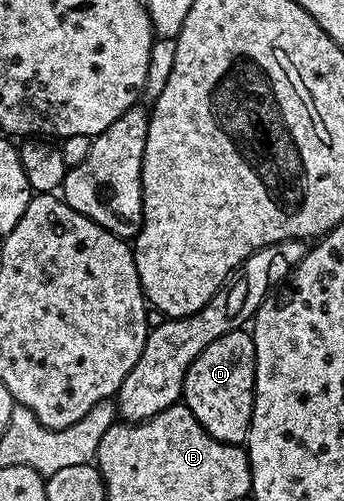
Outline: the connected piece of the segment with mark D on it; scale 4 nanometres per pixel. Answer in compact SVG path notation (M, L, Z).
M242 328L229 329L207 344L206 348L190 364L182 383L182 400L198 423L214 440L222 443L243 443L249 432L253 408L255 344L253 335Z

